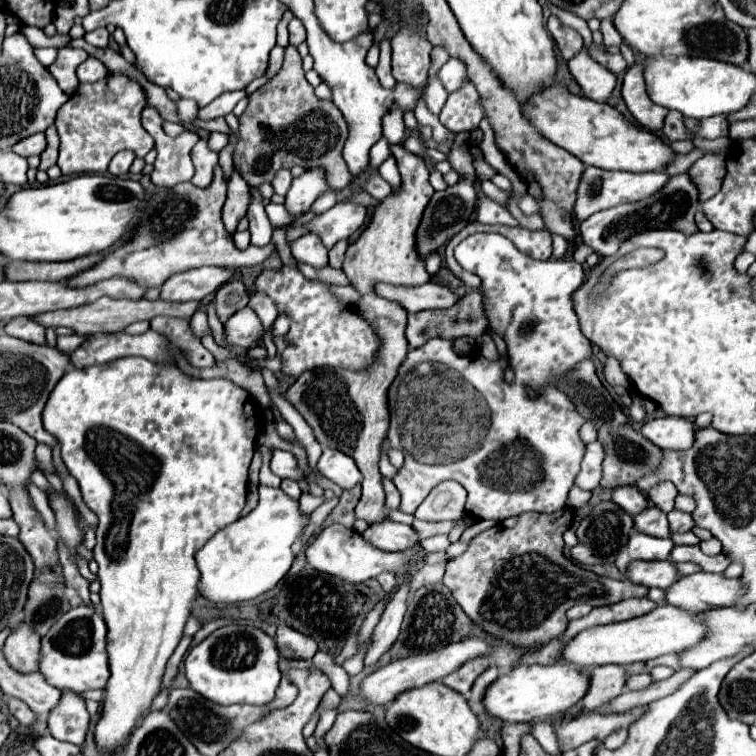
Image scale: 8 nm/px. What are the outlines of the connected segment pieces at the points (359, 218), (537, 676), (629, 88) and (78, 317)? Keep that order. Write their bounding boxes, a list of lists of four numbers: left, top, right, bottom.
[[287,202,367,248],[483,662,589,722],[623,64,667,132],[33,298,199,336]]

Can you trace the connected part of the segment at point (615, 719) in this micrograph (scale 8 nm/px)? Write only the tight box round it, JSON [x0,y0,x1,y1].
[555,706,645,752]

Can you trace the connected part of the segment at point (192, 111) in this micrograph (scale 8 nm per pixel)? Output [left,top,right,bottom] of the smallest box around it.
[175,98,199,132]

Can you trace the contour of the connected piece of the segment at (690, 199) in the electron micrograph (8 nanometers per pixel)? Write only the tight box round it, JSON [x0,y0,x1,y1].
[579,174,699,256]

